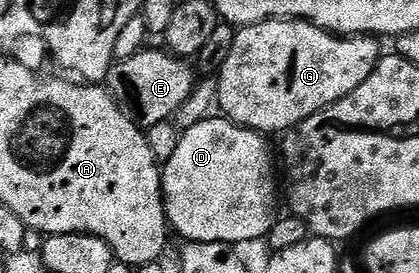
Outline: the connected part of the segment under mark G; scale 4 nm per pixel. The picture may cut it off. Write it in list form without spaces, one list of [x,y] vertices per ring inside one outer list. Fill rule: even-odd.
[[[276,18],[273,22],[258,22],[254,26],[243,26],[235,33],[232,52],[216,75],[217,105],[221,113],[237,126],[257,130],[263,136],[271,136],[279,130],[293,130],[325,106],[339,102],[351,94],[378,66],[384,50],[378,47],[374,36],[339,36],[321,30],[310,22]]]

